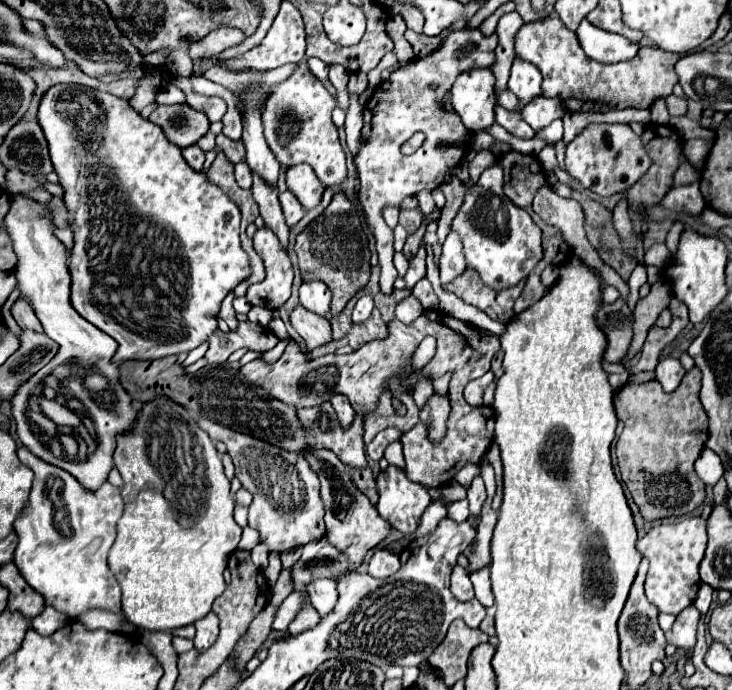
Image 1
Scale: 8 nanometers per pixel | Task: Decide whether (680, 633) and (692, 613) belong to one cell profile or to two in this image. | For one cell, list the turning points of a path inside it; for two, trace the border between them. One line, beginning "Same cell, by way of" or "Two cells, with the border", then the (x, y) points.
Same cell, by way of (681, 633)

